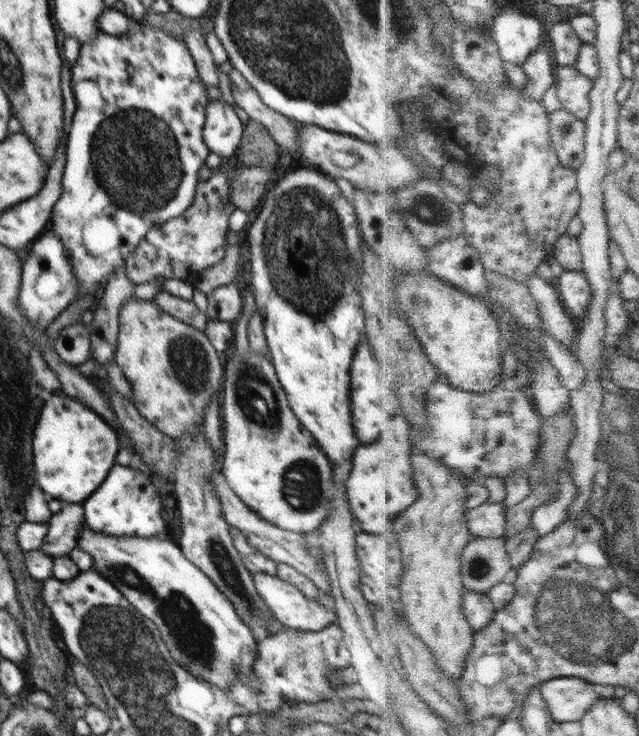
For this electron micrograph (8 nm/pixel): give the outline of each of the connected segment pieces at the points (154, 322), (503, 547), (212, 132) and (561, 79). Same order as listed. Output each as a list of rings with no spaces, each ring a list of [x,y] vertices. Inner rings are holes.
[[[134,295],[120,306],[118,323],[120,327],[115,362],[133,388],[132,403],[137,411],[160,432],[174,440],[204,431],[204,411],[207,410],[208,404],[212,404],[220,380],[223,381],[225,376],[218,351],[205,336],[205,332],[177,320],[154,302],[138,300]]]
[[[474,537],[464,554],[464,582],[468,590],[490,593],[514,569],[506,537]]]
[[[222,97],[210,100],[206,107],[206,120],[203,128],[203,139],[210,152],[227,159],[237,152],[242,140],[244,126],[234,109]]]
[[[561,65],[558,69],[559,95],[564,108],[587,120],[591,115],[591,92],[595,81],[577,66]]]

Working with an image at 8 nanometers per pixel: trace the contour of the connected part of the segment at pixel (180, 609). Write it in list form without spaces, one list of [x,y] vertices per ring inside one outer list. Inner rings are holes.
[[[85,526],[80,532],[77,546],[92,556],[92,569],[108,579],[140,615],[156,625],[172,658],[180,666],[222,690],[229,690],[231,684],[237,680],[248,686],[257,686],[253,664],[258,642],[254,639],[251,628],[238,616],[234,605],[220,592],[210,577],[184,556],[179,545],[156,537],[112,537]]]

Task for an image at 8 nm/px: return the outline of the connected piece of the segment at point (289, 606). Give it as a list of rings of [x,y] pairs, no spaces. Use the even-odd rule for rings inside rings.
[[[252,572],[252,578],[257,593],[268,605],[272,615],[288,628],[296,631],[310,631],[317,633],[326,628],[330,623],[337,620],[337,611],[328,609],[321,605],[318,599],[309,599],[297,586],[291,582],[282,580],[276,575],[269,575],[264,572]]]

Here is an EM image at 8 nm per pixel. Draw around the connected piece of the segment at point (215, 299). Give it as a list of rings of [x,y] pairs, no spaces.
[[[235,281],[216,288],[207,297],[208,307],[206,315],[208,319],[235,323],[240,318],[244,300]]]

